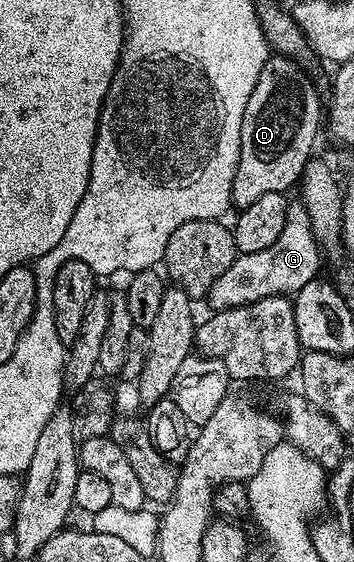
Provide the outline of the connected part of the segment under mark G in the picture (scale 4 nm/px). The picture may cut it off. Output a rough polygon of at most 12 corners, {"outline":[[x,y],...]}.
{"outline":[[302,202],[281,238],[244,252],[213,282],[215,310],[299,292],[321,249]]}

